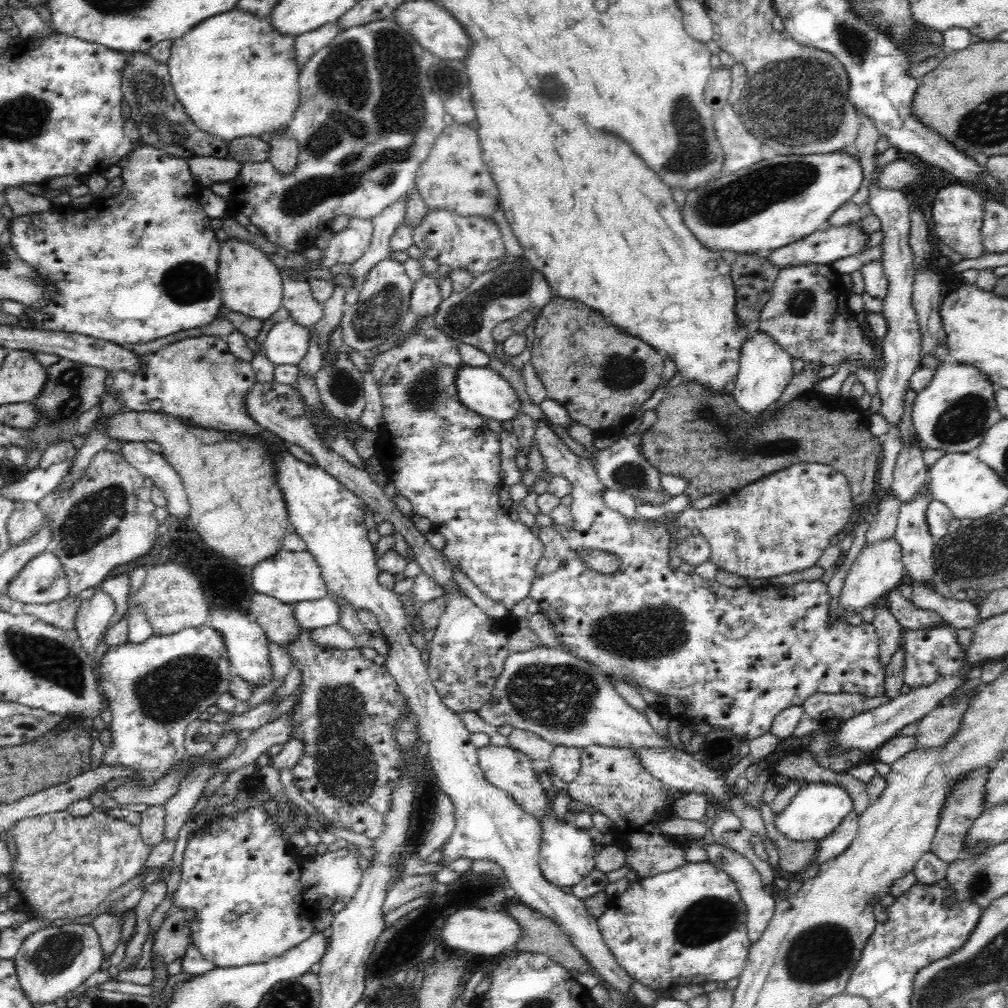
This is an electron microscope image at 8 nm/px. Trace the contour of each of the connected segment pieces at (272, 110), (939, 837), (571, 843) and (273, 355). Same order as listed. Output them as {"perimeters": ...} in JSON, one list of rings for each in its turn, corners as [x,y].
{"perimeters":[[[[234,8],[206,18],[172,41],[166,64],[172,90],[190,121],[225,141],[288,127],[298,106],[294,37],[274,31],[270,17],[258,18]]],[[[978,769],[967,779],[956,783],[949,792],[944,808],[942,809],[940,820],[931,844],[932,854],[936,855],[940,861],[950,864],[953,860],[960,858],[964,836],[968,828],[982,812],[982,802],[984,802],[984,784],[988,778],[988,769]]],[[[553,809],[542,819],[541,827],[539,867],[544,879],[558,888],[576,886],[595,868],[593,858],[598,850],[594,846],[593,838],[572,824],[556,821]]],[[[290,318],[273,324],[263,344],[265,357],[276,366],[298,365],[306,354],[311,333]]]]}

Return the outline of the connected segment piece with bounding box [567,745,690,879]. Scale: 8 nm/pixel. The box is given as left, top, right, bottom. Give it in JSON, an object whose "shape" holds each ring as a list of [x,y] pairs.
{"shape":[[[592,745],[581,749],[581,769],[578,776],[567,784],[571,800],[588,804],[595,811],[607,816],[613,823],[610,841],[616,841],[624,851],[624,865],[633,870],[640,879],[652,878],[656,874],[666,873],[669,870],[687,865],[685,844],[676,843],[674,836],[662,834],[659,826],[664,820],[674,816],[671,810],[670,794],[672,788],[658,781],[644,768],[637,751],[630,748]]]}

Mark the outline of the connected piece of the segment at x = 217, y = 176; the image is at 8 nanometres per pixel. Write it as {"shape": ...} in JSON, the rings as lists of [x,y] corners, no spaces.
{"shape":[[[196,156],[186,159],[190,174],[200,187],[208,187],[216,182],[228,182],[238,176],[241,164],[232,159],[213,156]]]}

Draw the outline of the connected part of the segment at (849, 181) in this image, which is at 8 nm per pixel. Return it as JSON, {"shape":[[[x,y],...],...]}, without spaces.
{"shape":[[[848,153],[811,154],[794,156],[770,156],[754,164],[728,173],[720,173],[706,182],[686,190],[686,201],[682,202],[682,218],[692,235],[708,251],[721,254],[724,251],[736,253],[770,252],[792,244],[798,239],[820,231],[831,214],[856,194],[862,182],[862,167],[858,159]]]}

